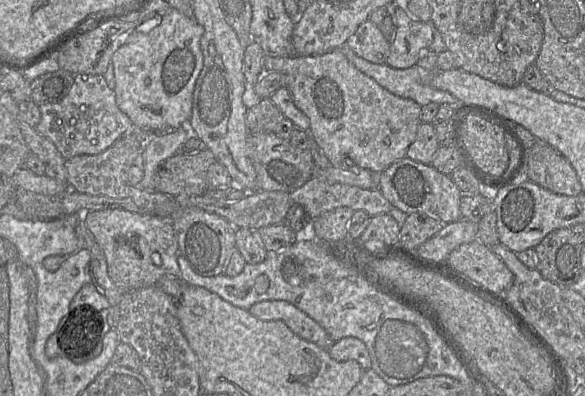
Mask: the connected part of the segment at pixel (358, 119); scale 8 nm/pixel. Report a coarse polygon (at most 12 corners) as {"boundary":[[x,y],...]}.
{"boundary":[[342,49],[266,54],[334,167],[406,157],[422,106]]}

